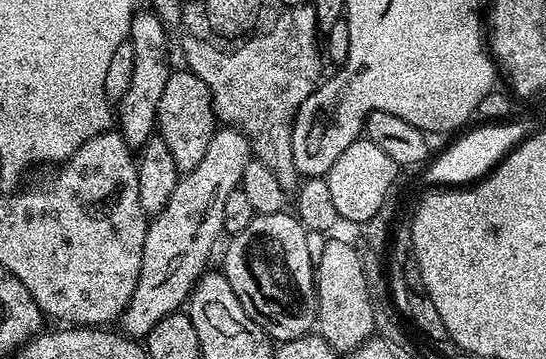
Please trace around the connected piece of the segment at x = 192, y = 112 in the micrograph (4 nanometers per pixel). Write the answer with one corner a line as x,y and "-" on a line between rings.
187,68
174,69
169,75
167,85
163,88
163,100
159,100
157,109
156,133
167,144
171,152
171,160
175,160
175,168
181,174
191,172
199,160
207,153
207,144
211,144
213,131
218,129
217,114
213,111
213,100
209,86
199,80

